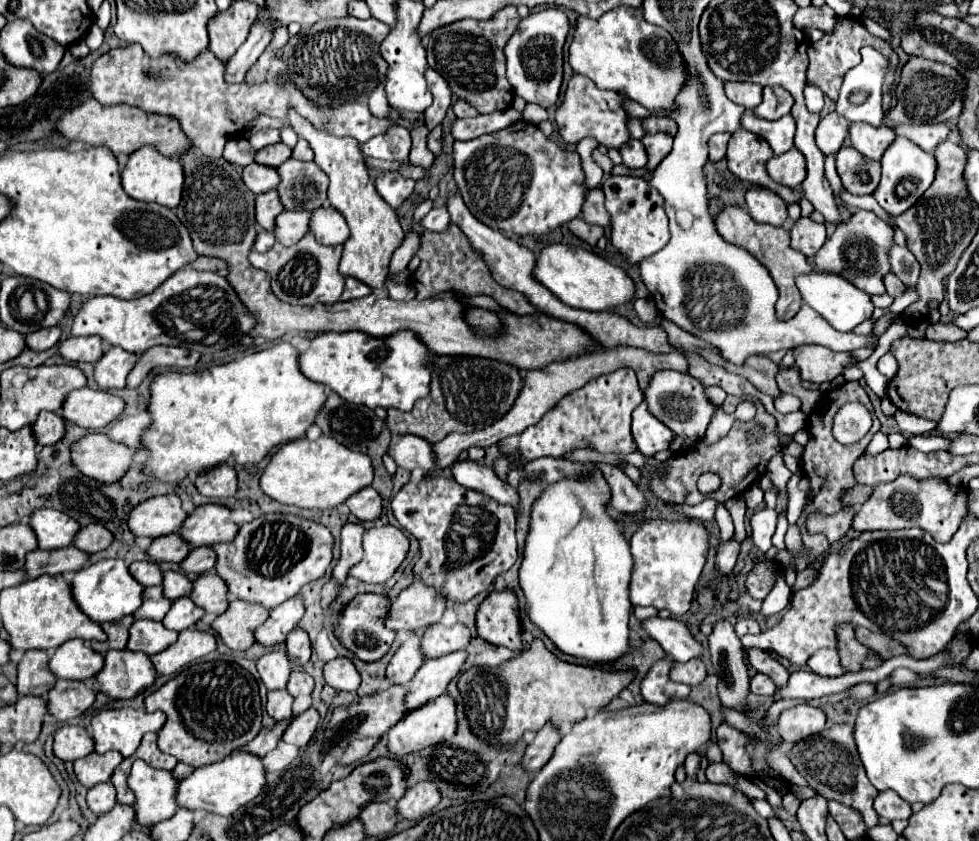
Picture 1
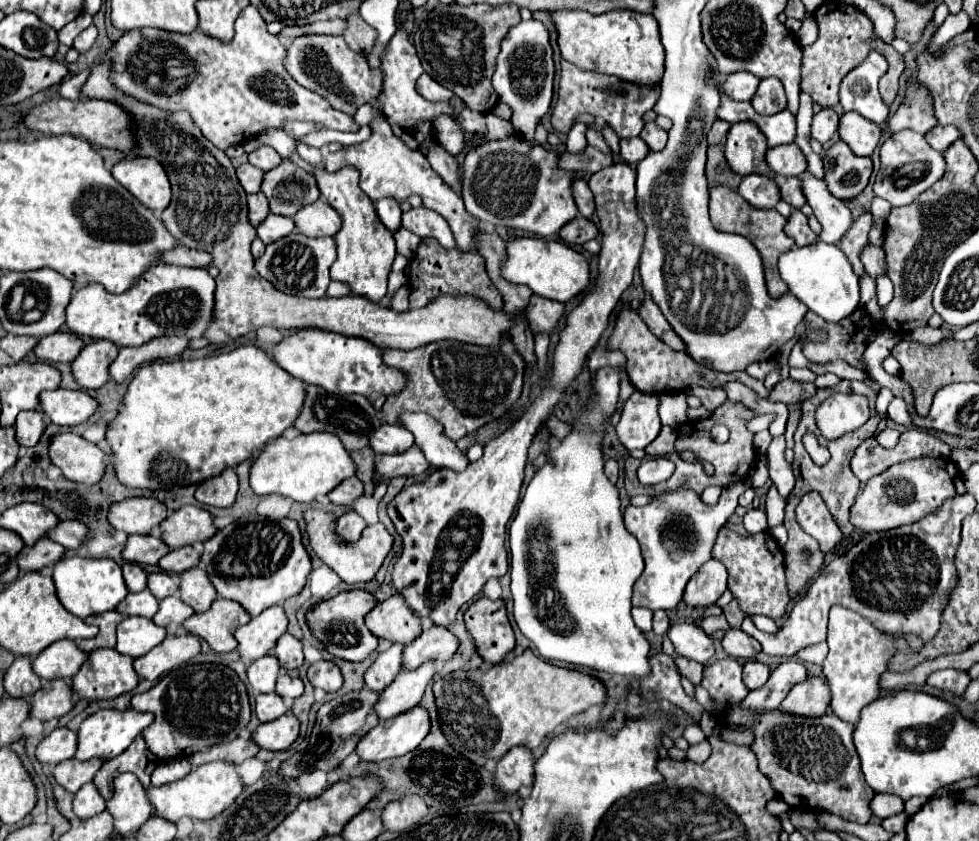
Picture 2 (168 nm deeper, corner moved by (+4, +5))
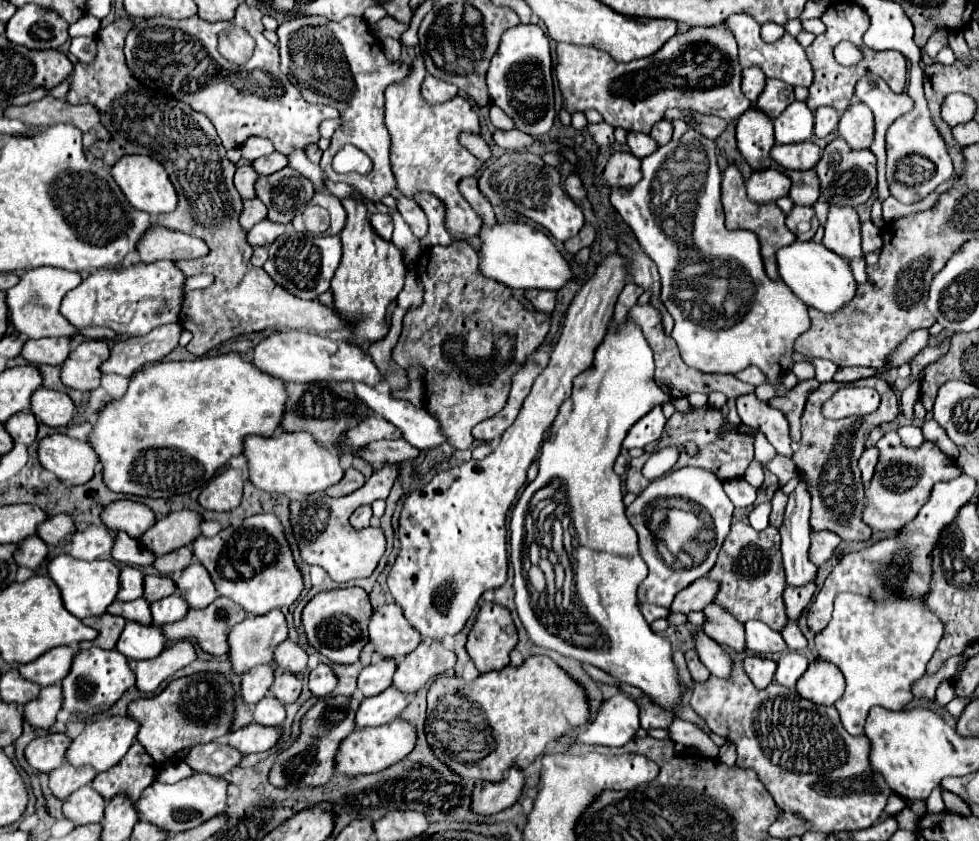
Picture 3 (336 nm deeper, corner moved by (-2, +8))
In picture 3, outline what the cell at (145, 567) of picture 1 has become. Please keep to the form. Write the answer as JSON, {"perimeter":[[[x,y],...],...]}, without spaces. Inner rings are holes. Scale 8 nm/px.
{"perimeter":[[[126,566],[122,568],[120,572],[120,590],[118,590],[118,596],[116,600],[118,602],[128,602],[128,600],[136,600],[142,596],[142,572],[138,568],[132,568],[132,566]]]}

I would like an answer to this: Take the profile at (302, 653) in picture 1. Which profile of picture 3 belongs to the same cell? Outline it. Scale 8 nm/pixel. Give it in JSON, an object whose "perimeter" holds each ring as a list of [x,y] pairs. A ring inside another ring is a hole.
{"perimeter":[[[284,640],[276,650],[274,650],[274,660],[276,664],[284,670],[284,672],[290,672],[290,674],[300,674],[304,668],[306,668],[306,660],[308,660],[308,654],[294,642],[290,640]]]}

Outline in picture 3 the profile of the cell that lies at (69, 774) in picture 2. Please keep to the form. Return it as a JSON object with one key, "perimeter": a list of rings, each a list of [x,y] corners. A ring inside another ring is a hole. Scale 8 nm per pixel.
{"perimeter":[[[62,764],[60,768],[56,768],[54,772],[50,772],[50,792],[58,798],[58,800],[66,800],[66,796],[70,796],[70,792],[90,784],[90,780],[96,776],[94,768],[74,768],[72,764]]]}

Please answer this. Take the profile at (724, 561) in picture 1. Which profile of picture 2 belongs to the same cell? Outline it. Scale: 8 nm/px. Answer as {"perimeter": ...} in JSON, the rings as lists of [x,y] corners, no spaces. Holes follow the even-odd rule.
{"perimeter":[[[710,559],[704,563],[704,567],[698,569],[698,573],[690,579],[684,601],[688,605],[712,605],[718,601],[718,597],[726,591],[726,567],[718,559]]]}

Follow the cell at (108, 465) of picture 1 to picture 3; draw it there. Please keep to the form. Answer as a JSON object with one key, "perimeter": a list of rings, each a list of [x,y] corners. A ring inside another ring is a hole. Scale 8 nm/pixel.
{"perimeter":[[[52,434],[40,440],[38,460],[42,468],[52,470],[58,480],[70,486],[86,484],[94,476],[94,468],[98,464],[98,456],[88,442],[74,440],[64,434]]]}

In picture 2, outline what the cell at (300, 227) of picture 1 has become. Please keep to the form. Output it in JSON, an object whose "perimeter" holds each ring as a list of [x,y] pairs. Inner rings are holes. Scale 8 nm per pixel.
{"perimeter":[[[270,213],[264,223],[258,225],[258,237],[268,245],[280,237],[286,237],[294,231],[294,221],[290,217],[282,217],[282,215],[274,215]]]}

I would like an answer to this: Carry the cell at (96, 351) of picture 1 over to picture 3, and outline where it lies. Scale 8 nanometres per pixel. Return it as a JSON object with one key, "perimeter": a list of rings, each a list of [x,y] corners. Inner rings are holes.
{"perimeter":[[[38,338],[38,340],[26,340],[22,346],[22,358],[34,366],[38,364],[50,364],[60,366],[66,356],[70,354],[70,338]]]}

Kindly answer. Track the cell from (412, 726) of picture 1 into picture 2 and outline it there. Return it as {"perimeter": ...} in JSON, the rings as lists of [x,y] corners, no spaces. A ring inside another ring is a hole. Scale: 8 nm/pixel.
{"perimeter":[[[418,705],[402,715],[382,721],[360,739],[356,753],[366,761],[380,761],[406,755],[414,751],[430,733],[428,709]]]}

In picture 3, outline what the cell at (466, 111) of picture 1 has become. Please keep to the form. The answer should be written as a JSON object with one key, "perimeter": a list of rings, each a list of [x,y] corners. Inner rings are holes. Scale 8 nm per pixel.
{"perimeter":[[[516,128],[510,130],[510,132],[502,132],[502,130],[496,130],[494,132],[494,142],[504,148],[504,150],[522,150],[522,148],[530,148],[534,138],[532,136],[526,136],[524,132],[518,132]]]}

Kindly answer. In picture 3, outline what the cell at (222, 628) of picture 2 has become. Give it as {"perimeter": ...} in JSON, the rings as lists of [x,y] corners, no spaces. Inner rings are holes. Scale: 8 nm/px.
{"perimeter":[[[216,598],[204,610],[188,610],[182,620],[162,626],[162,634],[168,642],[196,640],[204,652],[222,656],[228,652],[226,636],[244,618],[246,612],[238,608],[238,604],[226,598]]]}

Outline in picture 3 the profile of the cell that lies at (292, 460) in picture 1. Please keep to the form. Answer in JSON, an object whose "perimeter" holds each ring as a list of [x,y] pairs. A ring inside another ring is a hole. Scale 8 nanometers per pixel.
{"perimeter":[[[276,432],[270,438],[246,436],[242,454],[248,460],[248,480],[264,492],[298,492],[308,496],[338,484],[344,476],[344,470],[340,468],[340,456],[330,454],[330,450],[322,448],[320,444],[314,444],[308,432]]]}

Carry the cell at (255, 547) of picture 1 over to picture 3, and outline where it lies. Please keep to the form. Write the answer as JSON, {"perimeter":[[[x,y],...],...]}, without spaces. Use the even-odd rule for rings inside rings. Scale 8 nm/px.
{"perimeter":[[[274,514],[244,518],[240,526],[228,526],[214,538],[198,536],[192,542],[192,554],[210,572],[216,592],[250,614],[266,614],[268,610],[290,606],[304,588],[302,574],[294,564],[284,530]]]}

